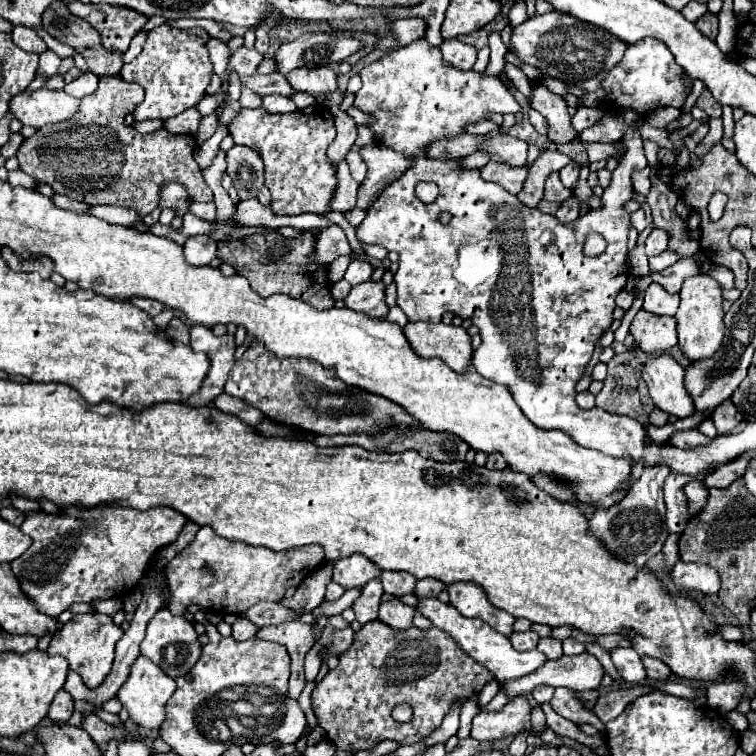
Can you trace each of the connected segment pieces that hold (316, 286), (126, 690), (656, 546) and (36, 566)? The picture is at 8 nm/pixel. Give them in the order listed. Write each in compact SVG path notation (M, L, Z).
M277 231L255 233L243 239L221 241L219 257L223 263L229 263L237 269L239 275L249 279L253 291L261 297L269 297L273 293L287 293L295 299L305 299L309 305L317 309L331 309L335 299L331 297L331 281L327 277L327 265L319 265L311 261L311 253L317 245L317 235L311 231L299 231L297 237L283 237Z
M139 657L137 663L133 665L133 671L129 673L129 679L125 681L125 687L119 691L119 701L123 707L129 711L129 719L145 729L159 731L163 721L165 721L165 703L171 699L175 691L175 681L165 675L151 659Z
M657 463L657 465L647 465L643 469L641 479L637 479L633 483L633 487L629 489L629 493L625 495L625 499L617 505L611 507L609 511L595 511L589 519L589 533L597 535L605 547L619 559L627 561L627 563L635 563L637 567L643 567L653 555L657 555L665 543L665 539L669 537L669 527L665 523L665 501L663 501L663 481L669 475L669 467L665 463Z
M61 507L59 513L31 511L27 513L21 531L33 539L31 547L17 559L11 561L11 569L17 579L21 579L21 587L25 595L29 595L37 609L45 615L59 617L73 603L93 603L113 597L129 595L135 585L139 585L141 577L147 573L151 557L163 547L171 545L189 519L185 515L171 511L169 507L151 507L149 511L137 511L131 507Z

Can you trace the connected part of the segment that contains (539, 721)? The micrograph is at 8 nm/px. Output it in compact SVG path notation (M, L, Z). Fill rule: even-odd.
M540 706L531 709L531 723L533 725L533 730L535 731L535 735L539 737L539 735L546 728L545 714Z

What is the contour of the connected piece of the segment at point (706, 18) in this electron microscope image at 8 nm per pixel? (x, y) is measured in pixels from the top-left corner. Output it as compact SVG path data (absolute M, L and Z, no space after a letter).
M703 15L699 21L697 21L697 29L701 33L705 33L709 39L715 39L717 37L717 15Z

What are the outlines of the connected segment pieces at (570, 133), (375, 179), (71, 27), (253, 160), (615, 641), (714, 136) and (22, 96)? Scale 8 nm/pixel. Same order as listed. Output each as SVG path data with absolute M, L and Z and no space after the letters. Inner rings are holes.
M533 85L533 109L537 109L547 121L547 139L553 143L571 143L579 133L571 125L567 103L561 95L551 93L545 85Z
M383 143L367 145L359 151L359 155L367 163L369 171L359 187L357 207L367 211L373 205L373 201L381 195L381 191L389 183L393 183L393 179L399 179L407 169L413 167L413 159L409 159L399 151L393 151Z
M65 1L53 3L43 13L43 29L47 29L55 39L71 45L77 53L85 57L91 73L95 75L119 75L123 55L105 51L101 47L99 33L81 17L71 15Z
M233 145L227 151L227 175L233 179L241 199L257 197L257 191L263 187L261 157L245 145Z
M603 635L603 637L597 637L595 643L599 643L605 651L613 651L617 647L629 647L629 639L621 639L621 635Z
M711 119L711 121L709 121L709 133L707 133L707 137L703 139L703 143L697 145L695 157L705 155L715 143L721 141L721 137L723 137L723 121L721 121L721 119Z
M41 89L41 91L21 91L9 101L11 113L23 123L35 129L47 123L67 121L75 115L79 107L79 99L67 95L57 89Z

